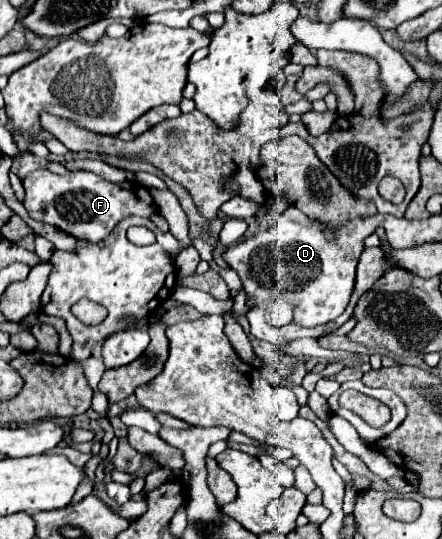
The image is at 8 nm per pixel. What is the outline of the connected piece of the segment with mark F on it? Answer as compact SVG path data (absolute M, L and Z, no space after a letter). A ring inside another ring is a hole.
M34 170L22 180L22 184L26 190L22 204L28 210L30 218L52 224L74 238L84 238L92 242L100 242L100 238L106 238L124 216L150 216L158 210L150 192L144 186L130 184L128 188L128 182L114 184L88 170L76 170L70 174Z

